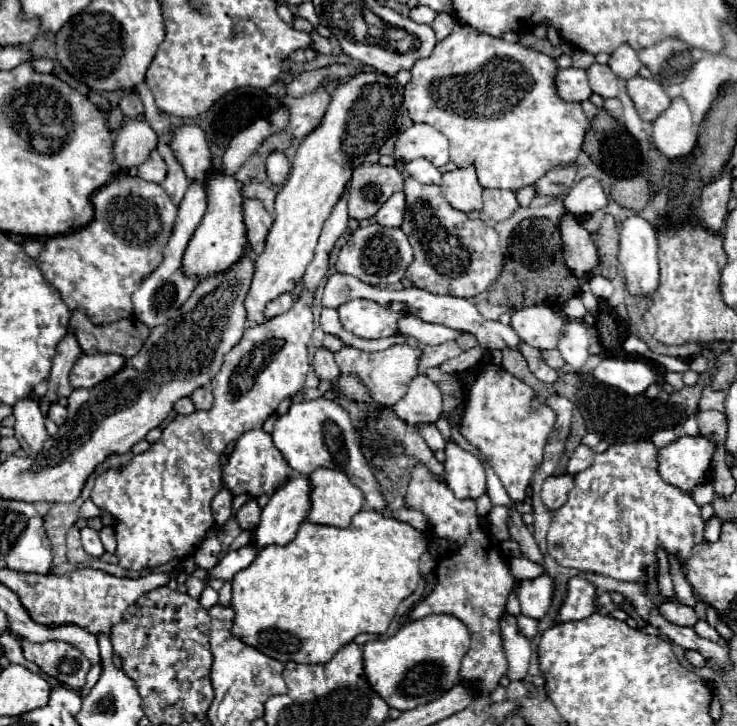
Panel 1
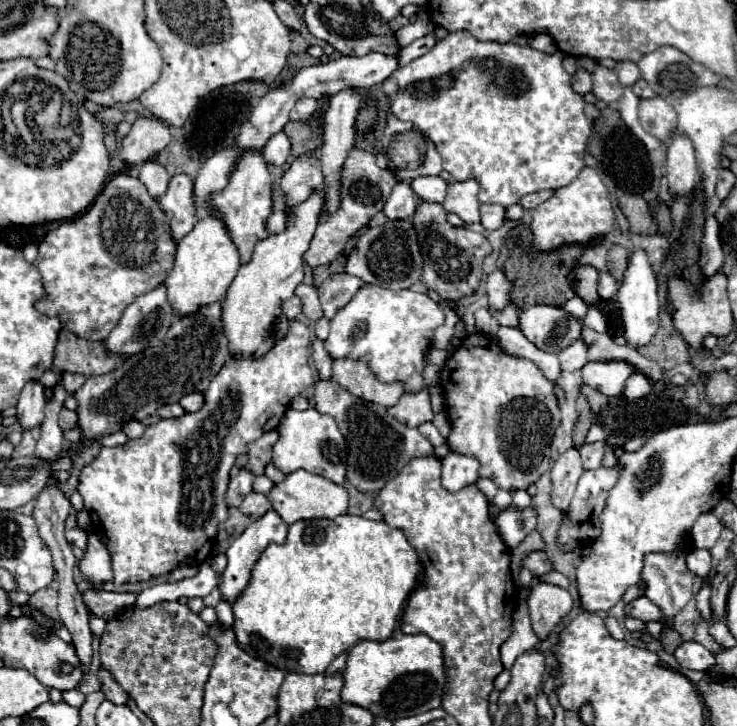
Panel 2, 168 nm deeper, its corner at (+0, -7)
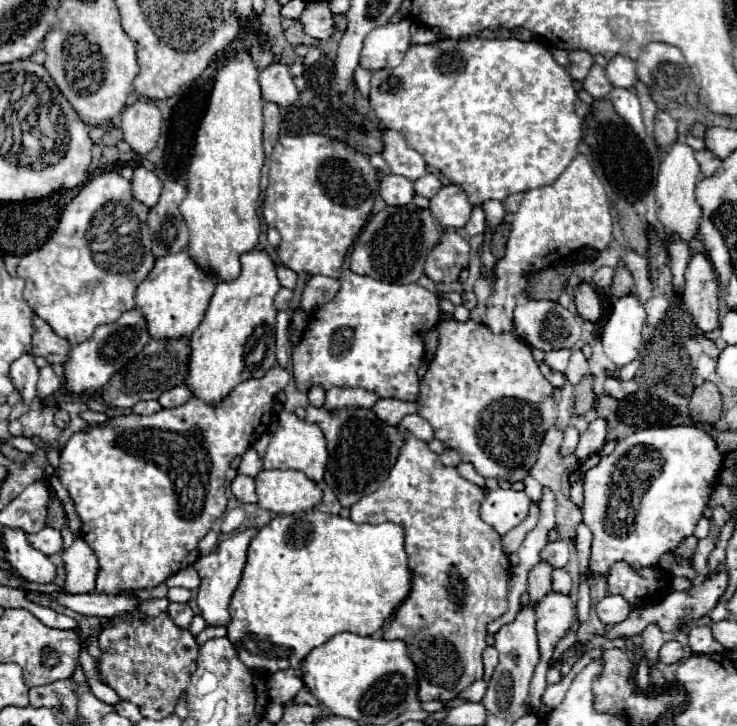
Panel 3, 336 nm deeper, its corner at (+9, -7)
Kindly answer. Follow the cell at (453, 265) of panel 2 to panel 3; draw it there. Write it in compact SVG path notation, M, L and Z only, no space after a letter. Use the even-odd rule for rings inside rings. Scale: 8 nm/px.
M444 231L440 241L430 249L424 273L434 283L454 283L460 277L460 271L468 267L470 261L470 243L460 237L456 231Z

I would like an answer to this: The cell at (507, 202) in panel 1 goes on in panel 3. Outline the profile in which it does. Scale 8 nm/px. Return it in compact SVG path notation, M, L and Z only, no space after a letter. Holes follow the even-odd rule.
M474 207L474 209L472 209L470 221L466 223L464 229L466 229L468 235L478 235L478 233L484 233L484 231L486 231L486 221L484 221L484 211L482 211L482 207Z

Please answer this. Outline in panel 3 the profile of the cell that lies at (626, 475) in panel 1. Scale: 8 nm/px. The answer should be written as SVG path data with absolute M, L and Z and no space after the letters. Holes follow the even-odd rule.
M650 623L642 631L642 647L644 647L644 655L646 655L646 659L648 659L650 665L658 661L658 651L660 651L660 647L664 643L666 643L666 633L658 625Z

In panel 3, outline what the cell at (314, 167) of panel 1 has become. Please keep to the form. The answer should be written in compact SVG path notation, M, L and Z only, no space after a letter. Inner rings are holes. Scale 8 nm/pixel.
M254 249L240 257L242 273L232 279L216 285L216 291L210 299L210 305L206 309L206 315L198 329L190 335L190 375L186 379L186 385L192 389L192 393L206 403L218 403L224 395L232 391L238 383L250 379L250 377L262 377L274 363L276 363L276 307L274 297L280 291L280 281L276 275L276 263L270 257L266 249Z

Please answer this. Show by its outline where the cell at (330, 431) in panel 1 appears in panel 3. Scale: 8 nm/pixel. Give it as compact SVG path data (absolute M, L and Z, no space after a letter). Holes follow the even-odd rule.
M282 409L276 413L278 417L278 429L270 437L270 445L264 455L264 469L298 469L304 471L312 481L320 483L324 479L326 461L328 461L328 449L326 449L326 437L322 429L316 423L308 423L300 419L294 411Z

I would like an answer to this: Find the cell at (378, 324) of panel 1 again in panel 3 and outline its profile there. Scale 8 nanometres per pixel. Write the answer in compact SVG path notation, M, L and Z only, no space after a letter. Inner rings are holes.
M350 269L340 275L340 291L338 295L326 303L322 309L314 311L308 327L302 333L302 341L294 347L292 353L292 375L300 389L310 389L310 385L318 383L324 389L328 387L364 387L374 391L380 397L394 397L404 401L416 401L418 387L418 367L424 359L424 335L430 327L436 327L440 321L438 299L428 289L410 283L382 283L378 279L370 279L366 275L354 275Z

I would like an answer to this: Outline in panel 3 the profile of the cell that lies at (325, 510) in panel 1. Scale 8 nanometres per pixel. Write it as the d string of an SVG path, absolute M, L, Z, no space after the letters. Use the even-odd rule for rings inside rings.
M260 471L256 475L258 507L278 515L312 511L322 501L322 489L302 471Z

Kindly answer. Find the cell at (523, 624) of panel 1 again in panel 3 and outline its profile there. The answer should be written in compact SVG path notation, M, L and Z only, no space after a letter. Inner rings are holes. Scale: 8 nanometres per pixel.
M486 647L484 651L484 681L488 681L498 665L498 651L496 647Z

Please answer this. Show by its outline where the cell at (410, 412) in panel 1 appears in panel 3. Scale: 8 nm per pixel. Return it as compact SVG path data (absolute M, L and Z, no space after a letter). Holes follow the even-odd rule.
M380 399L372 411L390 425L398 425L406 415L412 415L418 411L416 401L400 401L400 399Z

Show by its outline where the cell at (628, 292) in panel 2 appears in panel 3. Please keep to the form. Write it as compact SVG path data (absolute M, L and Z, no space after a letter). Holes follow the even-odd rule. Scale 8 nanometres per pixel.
M636 291L616 299L612 315L602 329L604 353L616 363L626 365L640 355L642 327L646 323L646 311Z

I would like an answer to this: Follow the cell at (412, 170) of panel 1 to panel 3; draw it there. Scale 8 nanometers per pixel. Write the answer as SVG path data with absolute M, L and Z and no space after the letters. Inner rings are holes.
M428 173L428 175L420 177L418 181L414 181L414 191L418 195L422 195L422 197L428 197L428 199L432 199L438 193L440 187L442 187L440 179L436 175L432 175L432 173Z

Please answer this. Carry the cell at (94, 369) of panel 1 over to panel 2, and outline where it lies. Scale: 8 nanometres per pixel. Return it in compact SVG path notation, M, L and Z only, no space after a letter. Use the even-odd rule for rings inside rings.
M63 373L61 375L61 383L63 383L63 389L73 395L85 383L85 377L77 375L77 373Z

